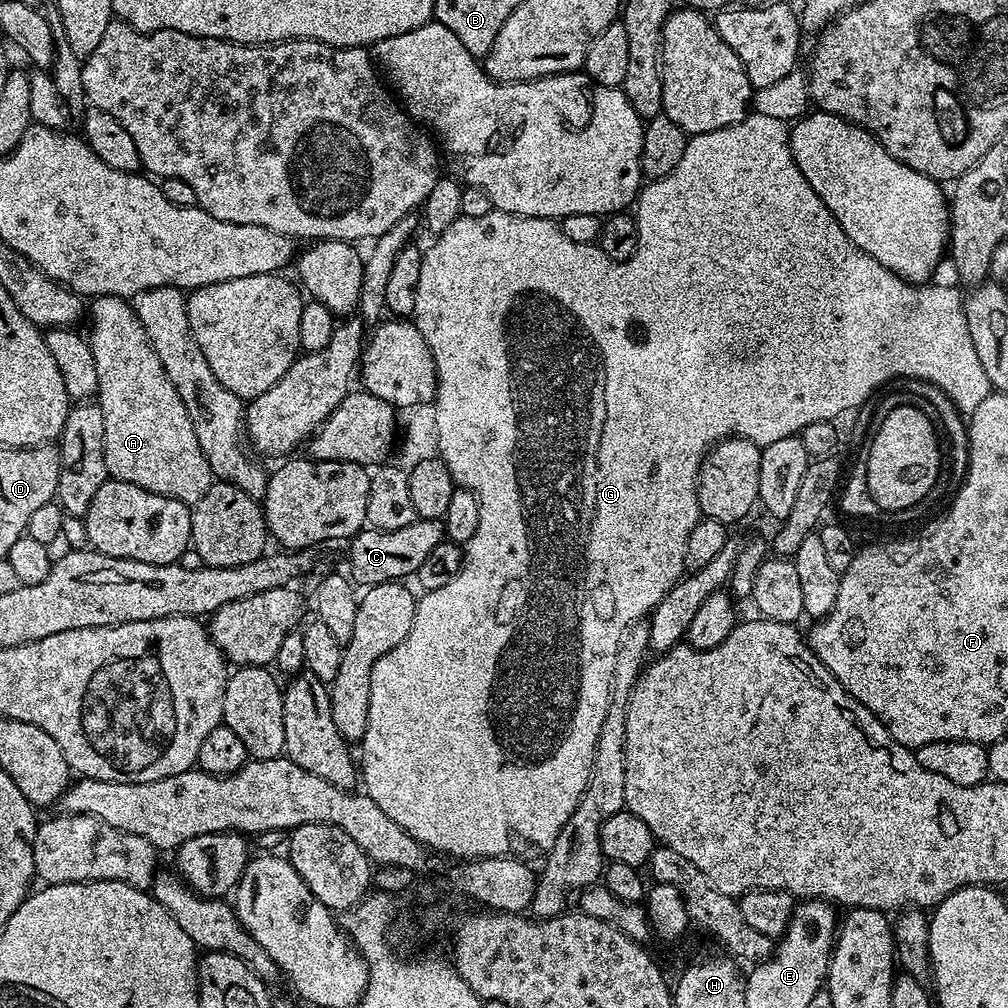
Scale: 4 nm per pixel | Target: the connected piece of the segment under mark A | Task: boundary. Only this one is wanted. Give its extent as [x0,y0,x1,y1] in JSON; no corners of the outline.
[102,362,214,505]

